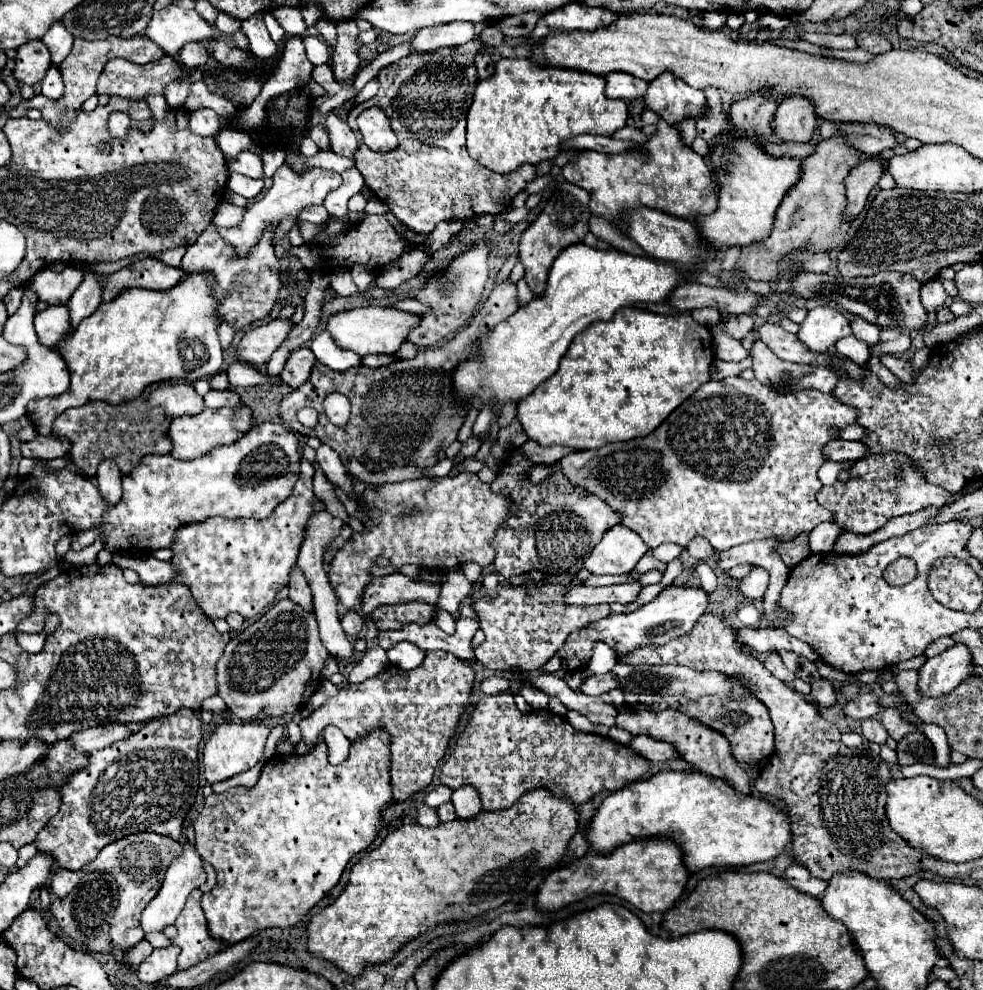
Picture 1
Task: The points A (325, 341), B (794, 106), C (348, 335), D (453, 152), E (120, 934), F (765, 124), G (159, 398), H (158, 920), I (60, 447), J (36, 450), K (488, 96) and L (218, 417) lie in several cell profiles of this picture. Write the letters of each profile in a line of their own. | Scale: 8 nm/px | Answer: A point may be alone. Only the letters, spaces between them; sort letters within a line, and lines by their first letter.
A
B
C
D
E
F
G
H
I J
K
L

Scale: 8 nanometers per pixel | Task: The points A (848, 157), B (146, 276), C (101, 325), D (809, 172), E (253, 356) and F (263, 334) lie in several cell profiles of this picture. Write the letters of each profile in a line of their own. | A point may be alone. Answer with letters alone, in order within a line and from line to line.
A D
B
C
E F

